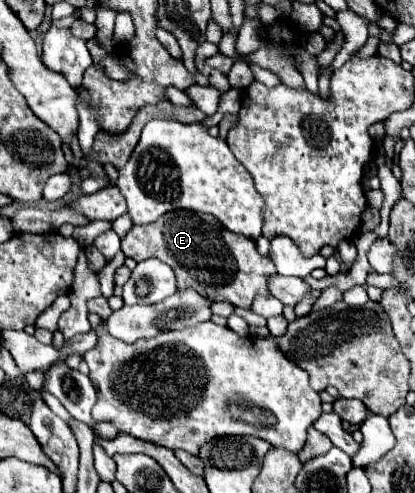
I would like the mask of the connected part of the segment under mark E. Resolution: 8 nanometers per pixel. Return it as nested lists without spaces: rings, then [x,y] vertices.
[[[169,211],[155,223],[133,227],[123,239],[125,257],[145,261],[157,257],[167,263],[177,277],[177,291],[195,289],[211,301],[229,301],[235,307],[249,309],[257,295],[269,295],[269,277],[277,273],[273,261],[257,253],[255,241],[223,229],[213,215],[191,211]]]

